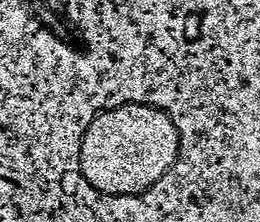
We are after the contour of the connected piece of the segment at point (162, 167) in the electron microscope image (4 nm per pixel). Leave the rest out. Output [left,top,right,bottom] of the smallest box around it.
[80,106,180,198]

